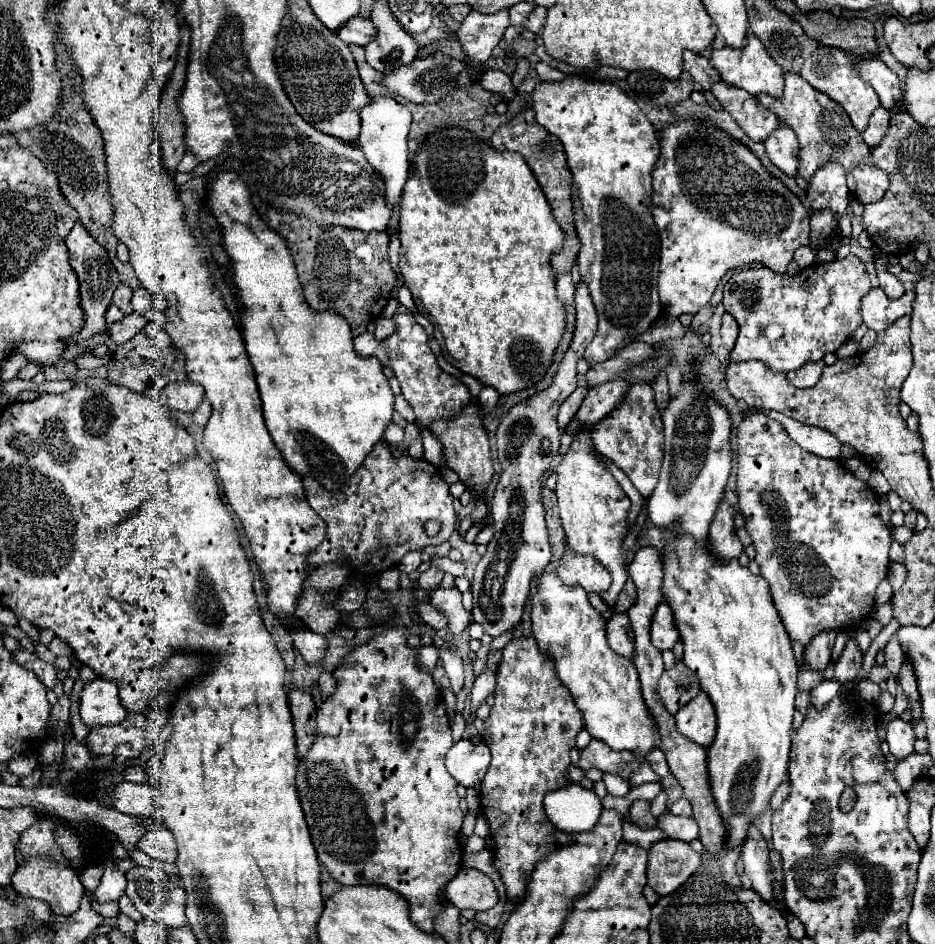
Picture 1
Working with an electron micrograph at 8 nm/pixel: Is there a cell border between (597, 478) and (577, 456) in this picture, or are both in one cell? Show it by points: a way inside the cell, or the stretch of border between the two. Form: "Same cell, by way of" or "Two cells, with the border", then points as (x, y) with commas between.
Same cell, by way of (592, 479)

